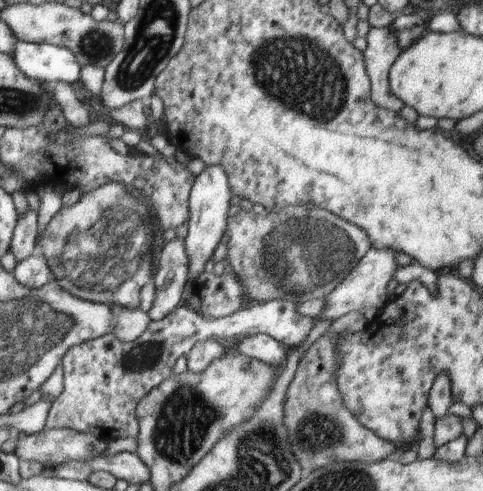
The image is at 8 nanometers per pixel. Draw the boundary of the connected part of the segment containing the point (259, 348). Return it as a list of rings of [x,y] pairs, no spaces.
[[[264,333],[244,336],[238,343],[238,350],[246,356],[257,358],[266,364],[272,364],[272,366],[284,364],[289,351],[275,338]]]

